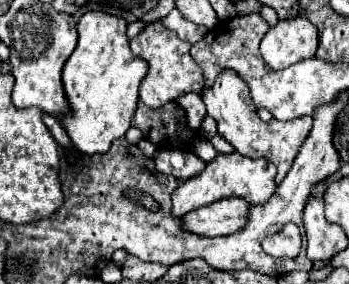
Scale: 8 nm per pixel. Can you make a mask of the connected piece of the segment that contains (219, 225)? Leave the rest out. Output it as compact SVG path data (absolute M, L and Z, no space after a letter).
M226 197L216 201L214 205L206 205L182 217L182 221L186 231L192 231L196 235L232 235L248 225L250 207L252 205L248 201L242 201L242 197Z

